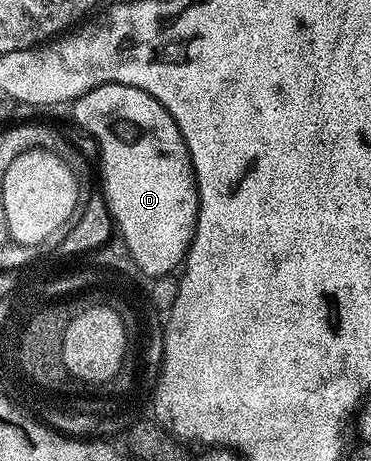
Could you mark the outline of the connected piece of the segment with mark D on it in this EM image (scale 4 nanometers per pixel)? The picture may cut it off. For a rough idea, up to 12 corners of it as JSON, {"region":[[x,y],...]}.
{"region":[[128,85],[70,109],[147,279],[195,240],[199,192],[173,115]]}

